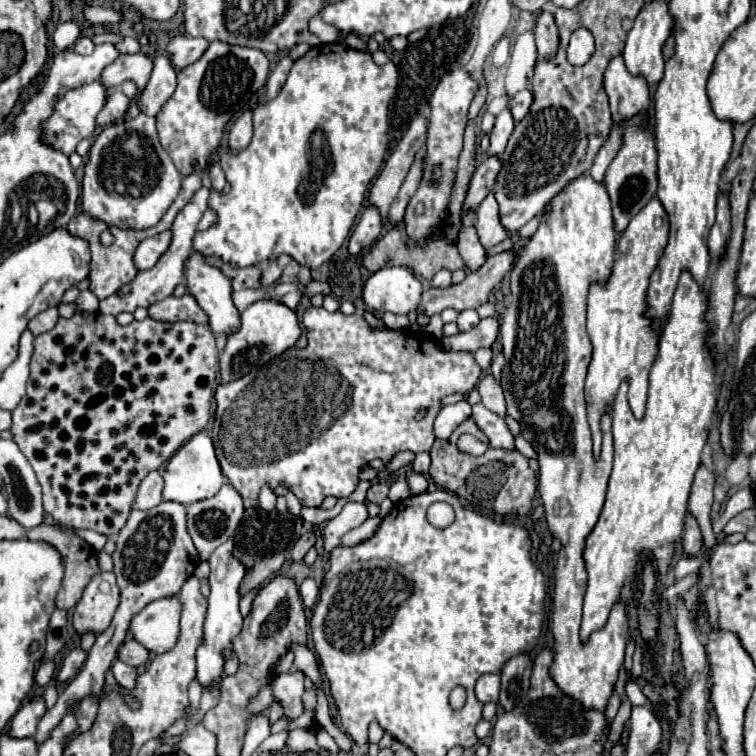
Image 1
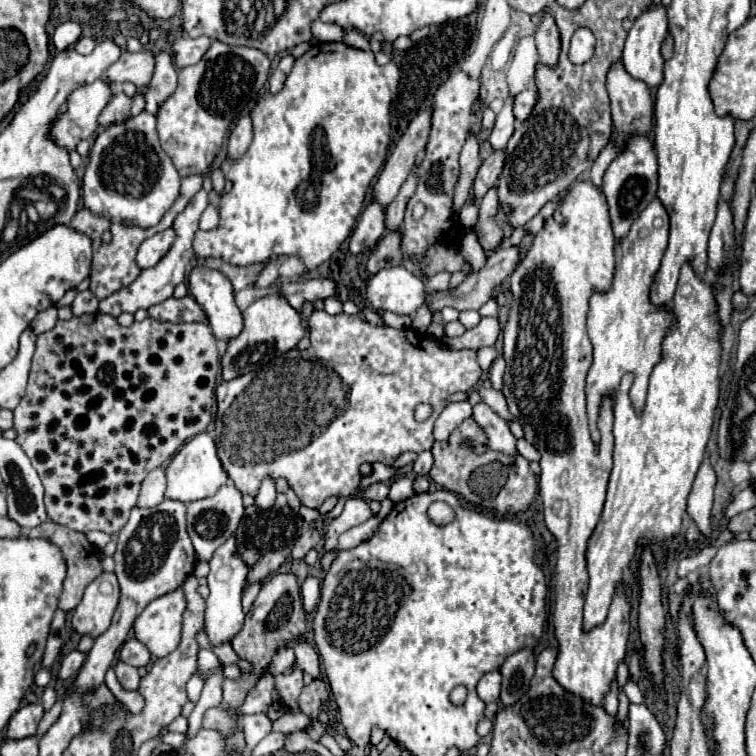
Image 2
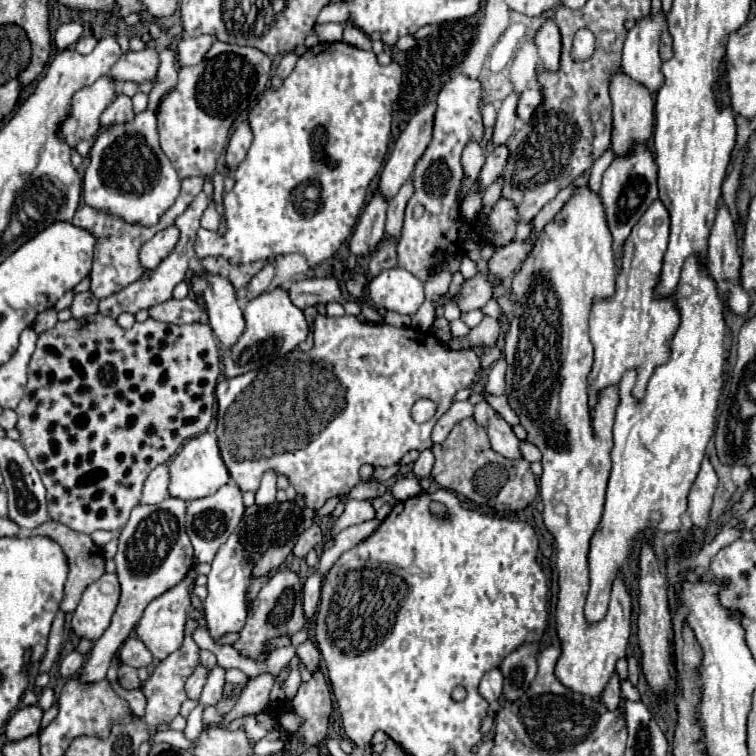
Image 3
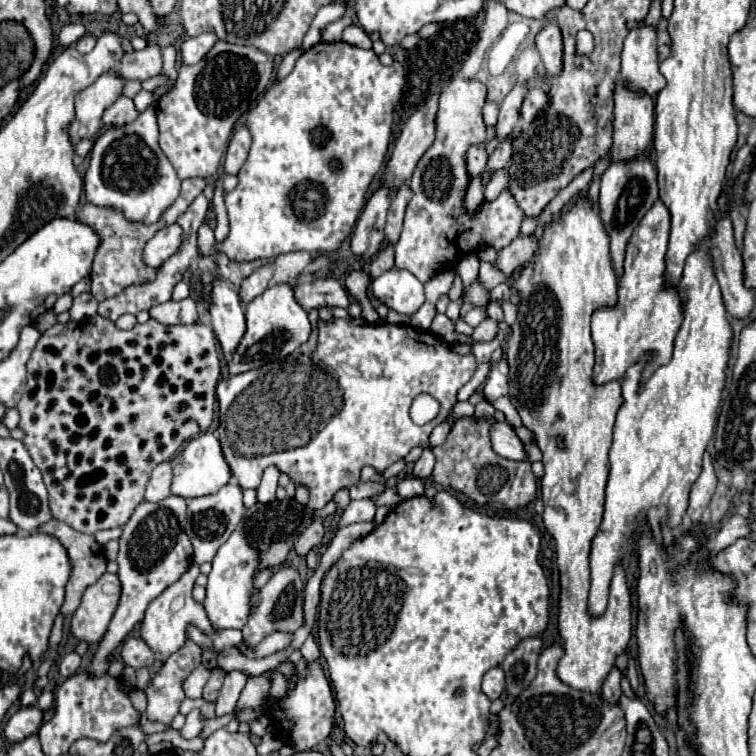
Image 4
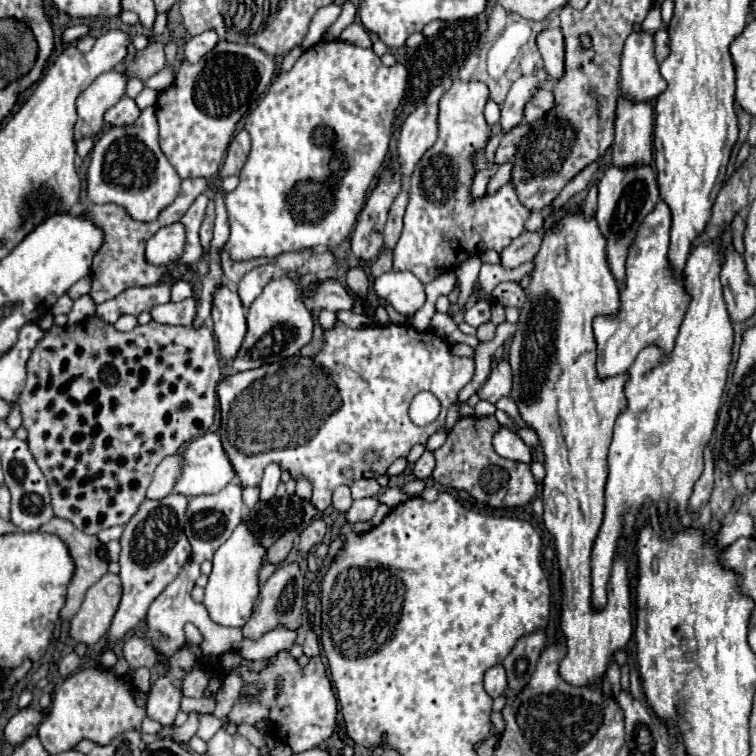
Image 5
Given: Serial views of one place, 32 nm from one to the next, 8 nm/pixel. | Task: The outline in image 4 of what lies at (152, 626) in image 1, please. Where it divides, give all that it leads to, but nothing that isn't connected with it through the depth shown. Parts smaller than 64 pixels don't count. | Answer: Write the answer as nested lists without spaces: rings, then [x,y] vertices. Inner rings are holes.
[[[190,564],[186,568],[186,572],[180,576],[180,580],[176,580],[174,584],[170,584],[156,600],[150,602],[148,610],[146,610],[146,616],[142,620],[142,638],[146,640],[146,644],[152,648],[156,660],[164,662],[170,654],[174,654],[176,650],[180,650],[184,646],[184,628],[186,624],[194,624],[198,626],[212,642],[212,648],[204,648],[206,652],[222,652],[226,648],[232,648],[232,646],[238,646],[242,642],[242,632],[240,630],[220,630],[220,628],[212,628],[212,622],[208,620],[206,616],[206,610],[202,604],[198,604],[194,598],[192,598],[192,588],[194,588],[194,582],[196,578],[200,576],[200,568],[198,564]]]

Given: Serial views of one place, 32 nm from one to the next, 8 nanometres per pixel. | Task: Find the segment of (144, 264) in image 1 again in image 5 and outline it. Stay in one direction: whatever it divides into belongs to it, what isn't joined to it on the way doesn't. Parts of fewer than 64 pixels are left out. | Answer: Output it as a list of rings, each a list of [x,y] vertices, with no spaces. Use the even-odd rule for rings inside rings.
[[[176,222],[160,228],[146,244],[146,260],[152,264],[168,264],[184,254],[186,228]]]

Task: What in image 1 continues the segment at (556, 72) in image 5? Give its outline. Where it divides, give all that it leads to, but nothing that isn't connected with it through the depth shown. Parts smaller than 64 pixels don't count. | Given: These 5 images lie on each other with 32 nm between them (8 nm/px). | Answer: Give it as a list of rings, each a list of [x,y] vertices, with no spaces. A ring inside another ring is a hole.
[[[542,12],[538,16],[536,28],[536,48],[542,60],[552,60],[552,56],[556,56],[556,48],[558,48],[558,28],[554,24],[554,16],[550,12]]]

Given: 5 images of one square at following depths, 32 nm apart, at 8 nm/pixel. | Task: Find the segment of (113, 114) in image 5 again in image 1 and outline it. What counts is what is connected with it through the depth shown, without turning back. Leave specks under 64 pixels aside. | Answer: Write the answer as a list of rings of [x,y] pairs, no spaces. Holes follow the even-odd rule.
[[[112,90],[112,92],[108,94],[108,102],[104,104],[104,108],[100,110],[100,114],[98,114],[98,118],[96,118],[96,124],[98,124],[98,126],[114,124],[114,122],[118,122],[120,118],[126,116],[128,108],[130,108],[130,98],[126,98],[126,96],[124,96],[122,92],[118,92],[118,90]]]

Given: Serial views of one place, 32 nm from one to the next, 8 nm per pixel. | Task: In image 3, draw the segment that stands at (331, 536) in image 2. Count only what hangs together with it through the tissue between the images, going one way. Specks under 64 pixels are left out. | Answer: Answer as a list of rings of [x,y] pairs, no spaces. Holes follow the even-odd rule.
[[[348,500],[346,510],[332,526],[332,536],[336,536],[340,530],[344,530],[352,524],[360,524],[360,522],[366,522],[372,518],[374,518],[374,508],[372,508],[370,500]]]

